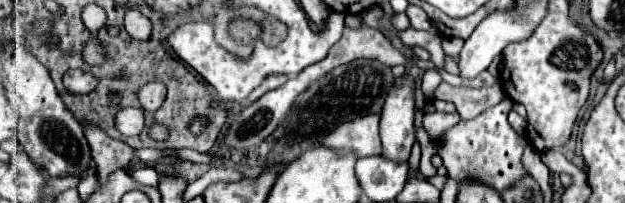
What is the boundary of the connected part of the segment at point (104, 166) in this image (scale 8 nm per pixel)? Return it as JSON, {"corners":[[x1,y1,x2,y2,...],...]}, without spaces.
{"corners":[[89,126,83,128,83,130,85,130,85,138,91,146,93,160,95,160,95,166,97,166,99,186,105,186,109,176,115,170,123,170,135,160,135,150,121,140,109,138,101,130,91,130]]}

